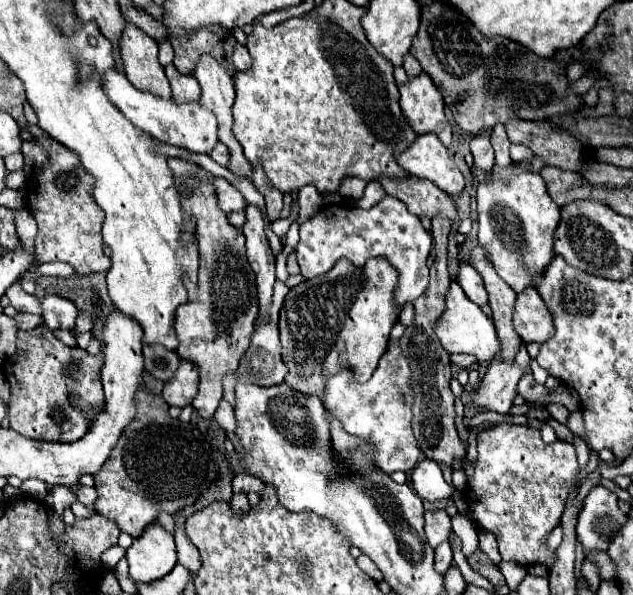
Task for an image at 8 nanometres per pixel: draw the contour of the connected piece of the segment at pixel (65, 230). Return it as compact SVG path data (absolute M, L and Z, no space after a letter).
M36 139L50 153L50 163L42 173L34 177L34 193L26 193L26 207L38 223L36 253L38 261L64 261L70 263L76 273L88 275L94 271L108 271L110 259L102 251L102 223L104 211L92 197L94 177L82 167L78 155L52 139Z

